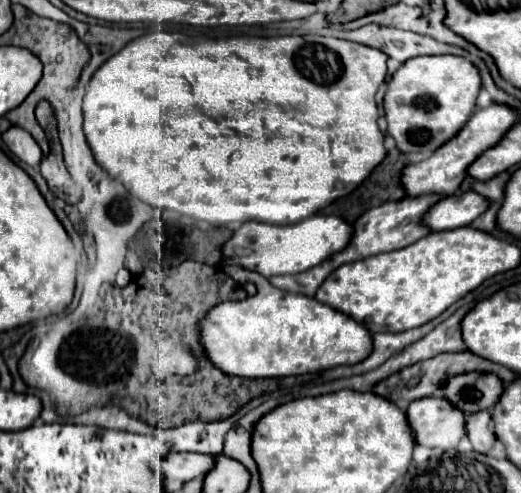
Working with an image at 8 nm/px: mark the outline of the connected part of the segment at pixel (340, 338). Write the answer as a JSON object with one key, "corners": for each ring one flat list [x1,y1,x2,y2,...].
{"corners":[[259,276,257,294,213,306,197,324,199,342,215,368,241,378,282,378,357,364,371,352,371,334,315,298,283,292]]}

